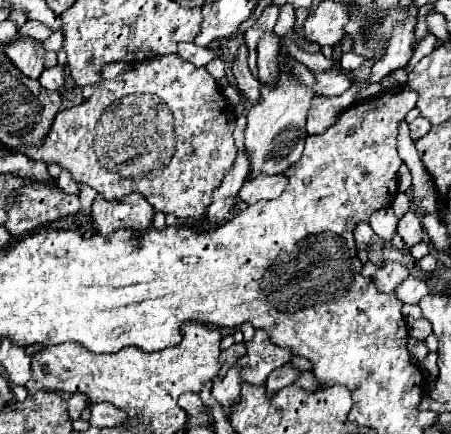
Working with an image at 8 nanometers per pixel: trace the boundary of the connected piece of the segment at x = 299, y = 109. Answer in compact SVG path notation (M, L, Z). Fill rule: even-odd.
M341 44L333 46L333 62L335 66L323 72L313 72L315 84L305 86L295 74L293 66L283 66L277 86L263 86L261 88L261 102L257 106L251 106L247 110L247 132L245 132L245 148L249 152L249 162L251 162L251 172L267 172L267 174L281 174L289 166L293 166L303 152L305 144L305 122L307 122L307 112L311 106L313 96L339 96L343 94L349 86L351 80L345 76L341 70Z

